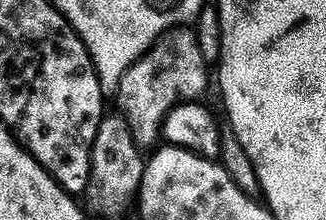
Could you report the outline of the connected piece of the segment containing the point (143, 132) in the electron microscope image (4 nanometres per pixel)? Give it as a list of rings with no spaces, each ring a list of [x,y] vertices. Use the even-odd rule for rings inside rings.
[[[190,29],[167,31],[137,63],[130,66],[116,92],[117,98],[122,98],[121,110],[138,146],[153,148],[163,138],[170,112],[183,101],[201,100],[209,83],[212,83],[212,71],[206,68],[197,37]]]

